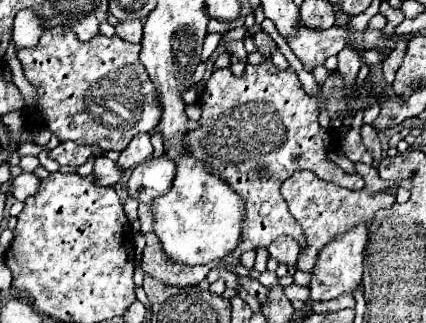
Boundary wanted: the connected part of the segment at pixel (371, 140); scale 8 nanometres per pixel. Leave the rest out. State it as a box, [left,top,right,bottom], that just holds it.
[360,123,382,167]

